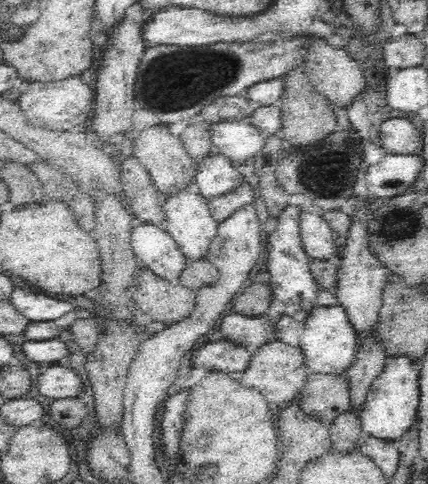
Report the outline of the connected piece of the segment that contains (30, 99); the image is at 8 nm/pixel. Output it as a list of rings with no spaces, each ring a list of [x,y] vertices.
[[[69,76],[63,80],[35,80],[29,83],[25,94],[20,95],[17,106],[35,126],[49,130],[69,131],[77,125],[85,124],[91,116],[95,86],[87,86],[79,76]]]

